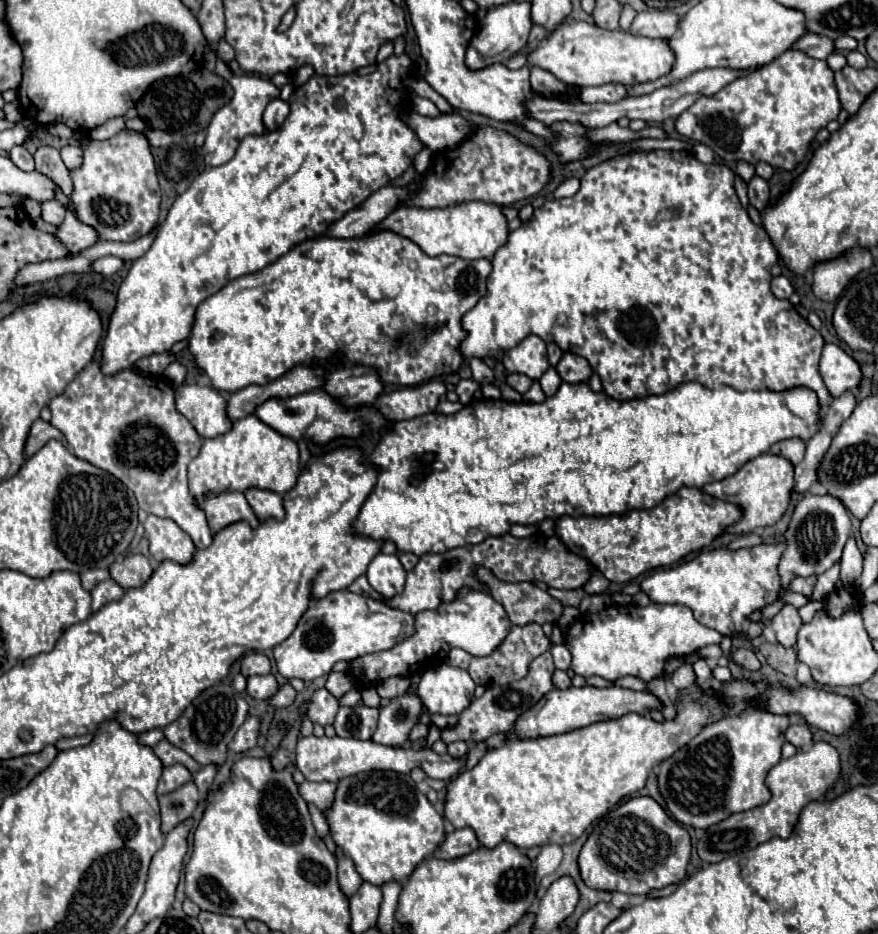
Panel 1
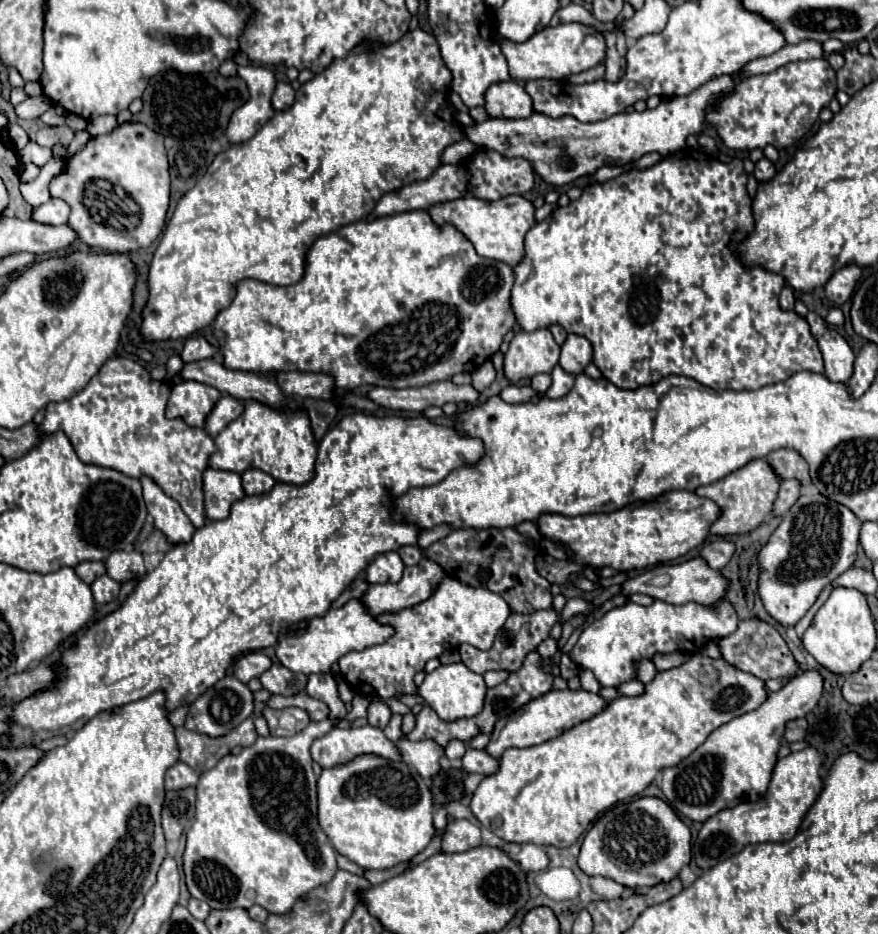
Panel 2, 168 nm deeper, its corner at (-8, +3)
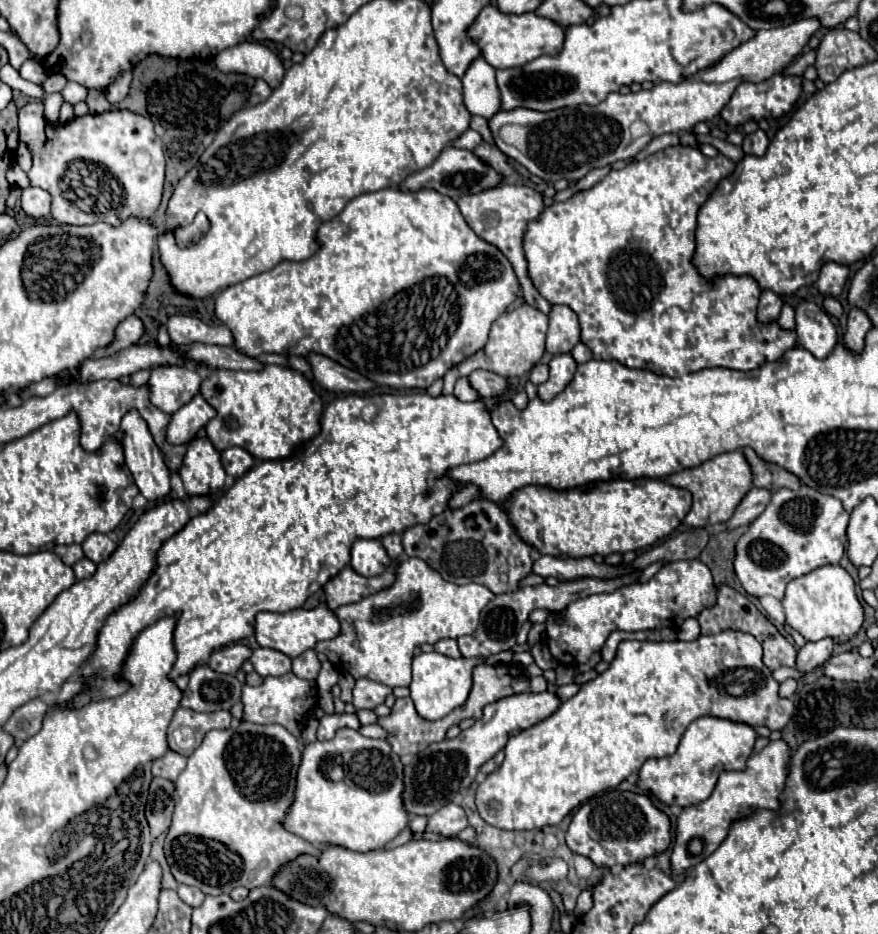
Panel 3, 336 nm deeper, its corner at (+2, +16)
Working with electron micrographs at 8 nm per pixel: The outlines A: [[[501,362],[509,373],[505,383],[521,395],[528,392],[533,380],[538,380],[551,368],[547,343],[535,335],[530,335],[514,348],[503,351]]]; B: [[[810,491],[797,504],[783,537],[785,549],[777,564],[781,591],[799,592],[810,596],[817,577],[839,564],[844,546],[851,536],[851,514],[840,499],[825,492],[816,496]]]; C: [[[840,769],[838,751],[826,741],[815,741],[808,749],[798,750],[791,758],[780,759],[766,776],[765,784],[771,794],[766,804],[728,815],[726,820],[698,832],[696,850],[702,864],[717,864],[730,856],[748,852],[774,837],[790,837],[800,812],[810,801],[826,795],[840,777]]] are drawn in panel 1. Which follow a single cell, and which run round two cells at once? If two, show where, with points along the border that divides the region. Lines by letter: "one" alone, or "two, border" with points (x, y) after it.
A: two, border (509, 374), (524, 373), (532, 380)
B: two, border (816, 577), (814, 575), (807, 577), (799, 576), (788, 586), (788, 589)
C: one

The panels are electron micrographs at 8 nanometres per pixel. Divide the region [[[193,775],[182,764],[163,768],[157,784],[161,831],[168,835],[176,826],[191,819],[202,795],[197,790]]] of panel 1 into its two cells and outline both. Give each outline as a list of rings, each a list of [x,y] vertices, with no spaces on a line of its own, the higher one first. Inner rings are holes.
[[[182,764],[164,767],[157,784],[157,795],[169,794],[183,784],[191,782],[192,776],[188,768]]]
[[[193,780],[169,794],[157,795],[162,834],[168,835],[176,826],[191,819],[201,798]]]

